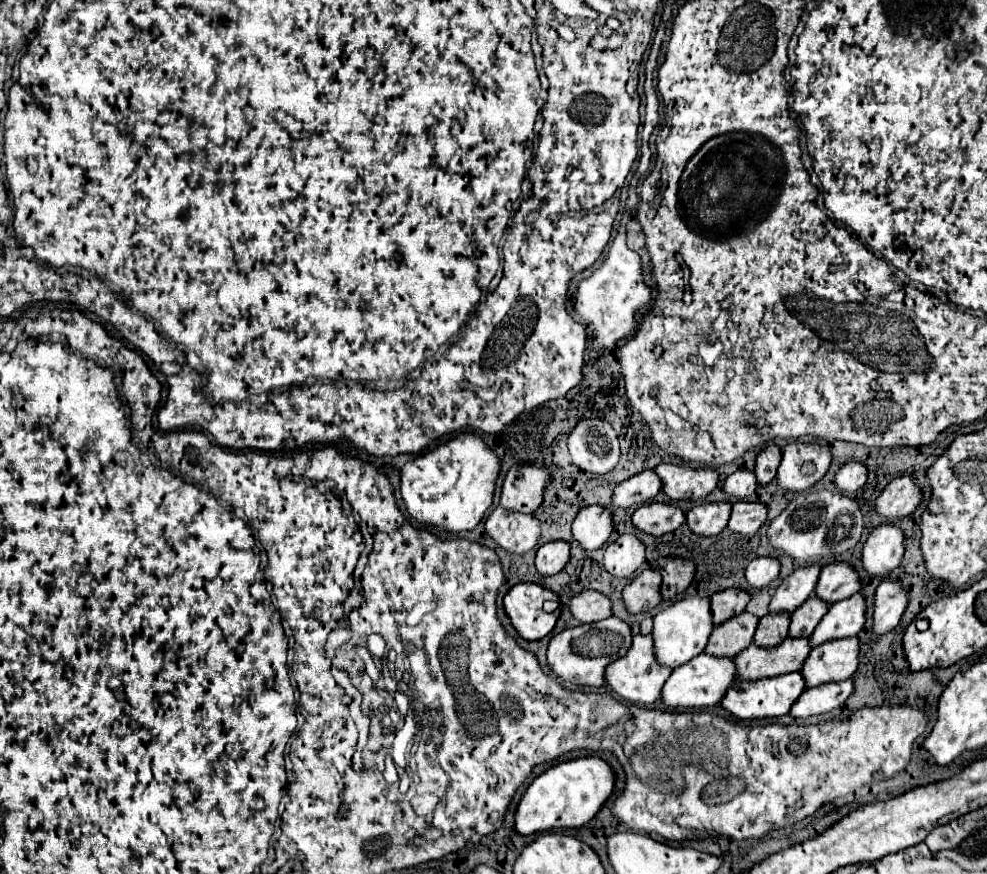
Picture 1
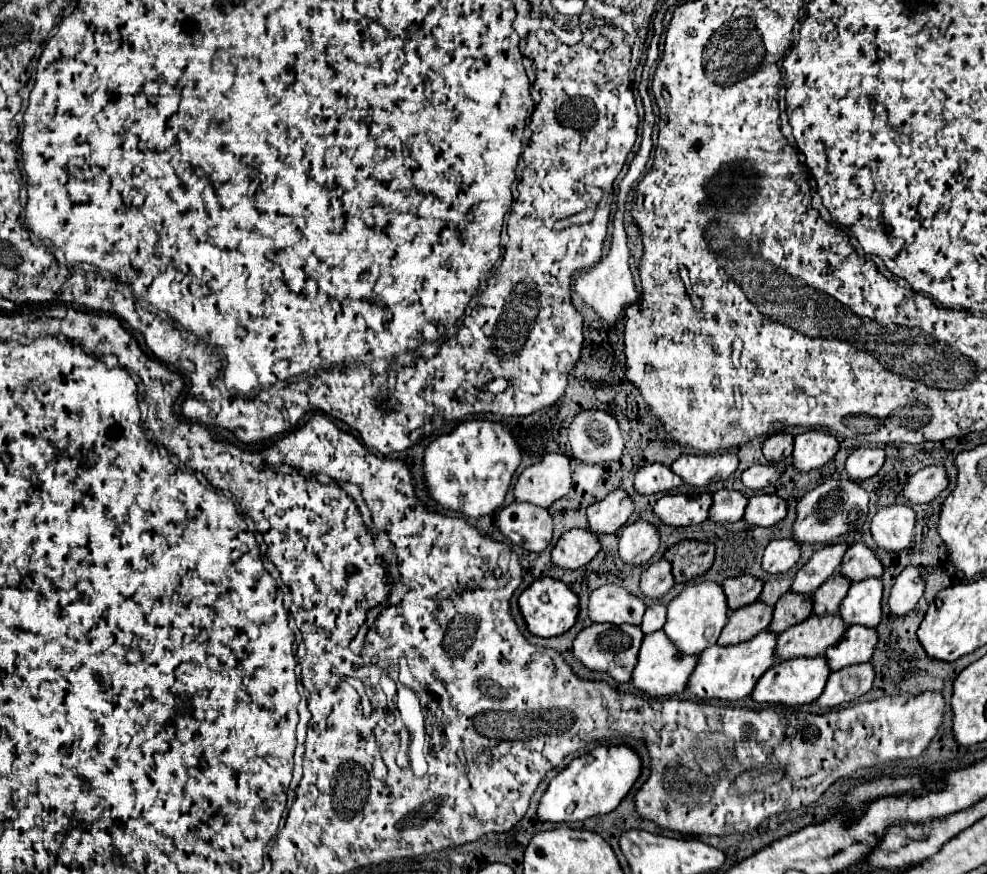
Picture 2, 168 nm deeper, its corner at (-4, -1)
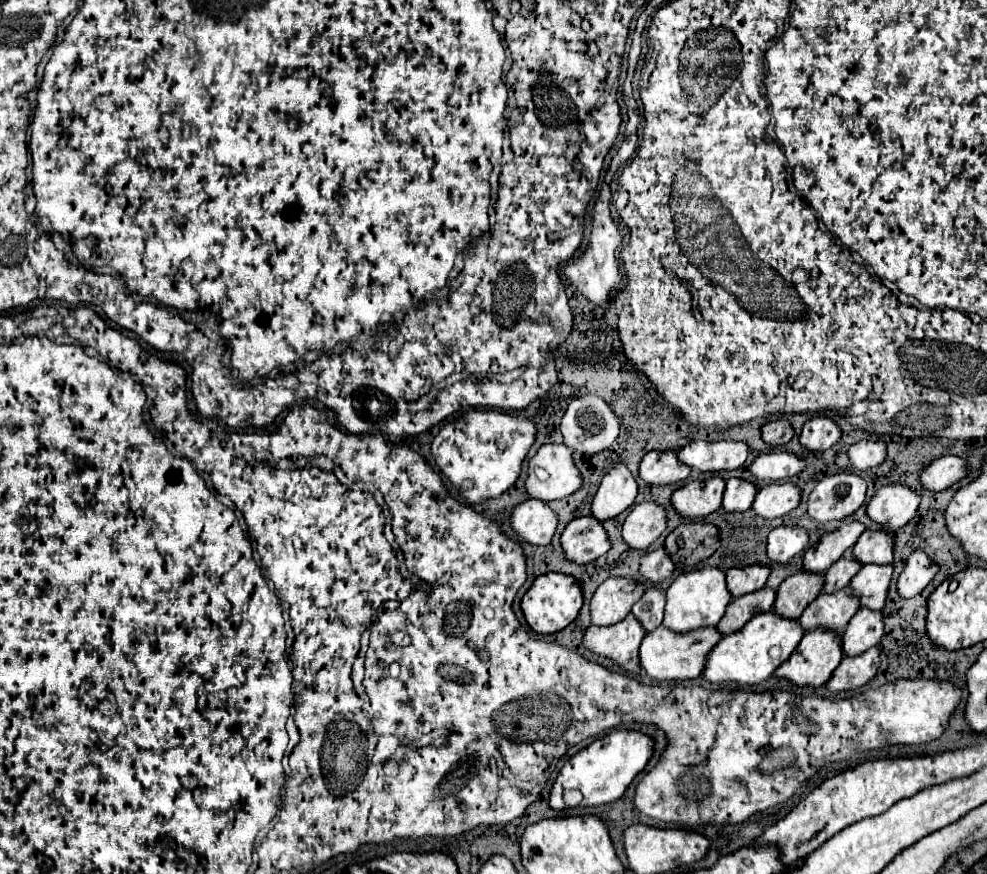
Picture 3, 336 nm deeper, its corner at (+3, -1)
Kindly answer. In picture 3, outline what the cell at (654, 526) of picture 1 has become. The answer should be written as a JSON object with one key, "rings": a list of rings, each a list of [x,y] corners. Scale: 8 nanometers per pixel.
{"rings":[[[718,476],[706,482],[690,482],[678,488],[670,502],[674,510],[684,518],[704,518],[720,508],[724,486],[726,482]]]}

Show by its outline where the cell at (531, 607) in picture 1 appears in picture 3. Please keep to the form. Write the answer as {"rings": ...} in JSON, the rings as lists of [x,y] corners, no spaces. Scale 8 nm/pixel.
{"rings":[[[556,572],[542,574],[532,582],[532,586],[524,594],[520,606],[522,606],[528,626],[536,634],[556,634],[560,630],[564,630],[572,620],[576,620],[580,606],[582,606],[582,590],[572,576],[556,574]]]}

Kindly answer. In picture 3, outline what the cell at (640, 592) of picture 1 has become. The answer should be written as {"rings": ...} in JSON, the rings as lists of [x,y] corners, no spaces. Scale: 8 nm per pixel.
{"rings":[[[658,548],[658,550],[652,550],[648,554],[642,556],[642,562],[640,562],[640,576],[658,584],[666,578],[670,578],[674,572],[674,564],[672,560],[668,558],[666,550],[664,548]]]}

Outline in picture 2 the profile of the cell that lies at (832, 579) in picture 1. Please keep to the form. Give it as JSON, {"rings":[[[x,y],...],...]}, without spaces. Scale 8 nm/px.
{"rings":[[[857,542],[845,552],[843,562],[839,566],[839,572],[843,576],[847,576],[849,580],[859,582],[863,578],[881,576],[883,574],[883,564],[865,542]]]}

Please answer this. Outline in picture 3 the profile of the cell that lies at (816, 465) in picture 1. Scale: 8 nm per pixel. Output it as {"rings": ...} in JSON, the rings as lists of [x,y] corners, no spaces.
{"rings":[[[812,418],[804,424],[800,444],[808,452],[824,452],[840,440],[840,428],[828,418]]]}

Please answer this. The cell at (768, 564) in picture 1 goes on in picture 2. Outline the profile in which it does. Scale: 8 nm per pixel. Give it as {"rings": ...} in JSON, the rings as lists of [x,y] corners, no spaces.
{"rings":[[[793,538],[771,540],[763,554],[763,570],[769,574],[783,574],[797,564],[801,546]]]}

